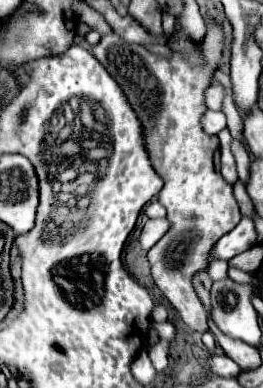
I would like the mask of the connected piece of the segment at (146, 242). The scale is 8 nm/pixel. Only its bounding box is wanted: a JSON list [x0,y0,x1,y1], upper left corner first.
[139,218,171,250]

